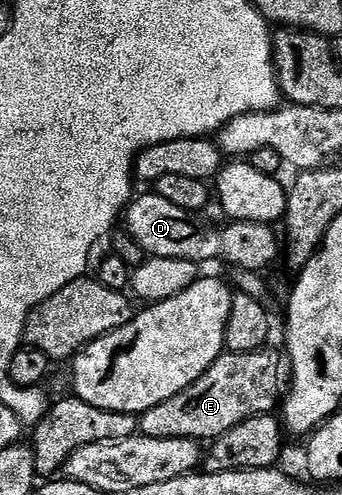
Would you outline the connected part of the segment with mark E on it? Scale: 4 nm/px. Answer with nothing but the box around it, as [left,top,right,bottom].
[141,350,280,440]

